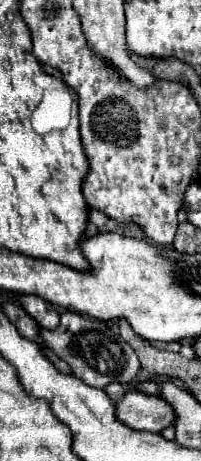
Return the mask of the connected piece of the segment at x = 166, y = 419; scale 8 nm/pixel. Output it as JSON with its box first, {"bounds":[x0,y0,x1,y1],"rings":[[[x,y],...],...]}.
{"bounds":[115,389,175,433],"rings":[[[129,389],[123,399],[115,403],[115,417],[131,429],[151,433],[161,433],[161,429],[175,423],[175,411],[165,399],[143,395],[137,389]]]}

